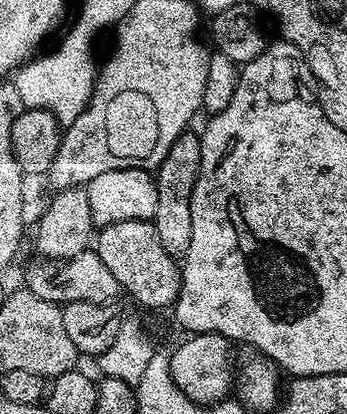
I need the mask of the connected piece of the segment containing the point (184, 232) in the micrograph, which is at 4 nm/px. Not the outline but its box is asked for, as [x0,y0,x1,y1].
[154,132,202,260]

